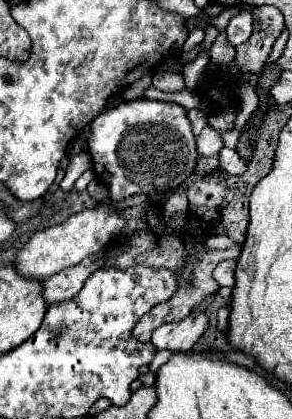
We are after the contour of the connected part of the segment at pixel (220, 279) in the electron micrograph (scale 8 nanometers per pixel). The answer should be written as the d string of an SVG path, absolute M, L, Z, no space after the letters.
M225 260L217 264L217 268L213 270L213 278L217 280L219 286L229 286L229 288L235 286L235 278L233 278L235 266L237 266L235 260Z

